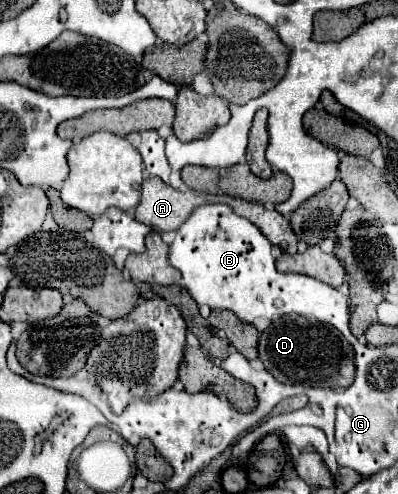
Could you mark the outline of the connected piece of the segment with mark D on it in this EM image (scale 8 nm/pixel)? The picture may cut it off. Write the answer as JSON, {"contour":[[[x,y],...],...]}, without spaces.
{"contour":[[[281,317],[259,335],[259,359],[281,383],[313,387],[347,387],[355,377],[353,349],[335,327],[311,325],[301,317]]]}

